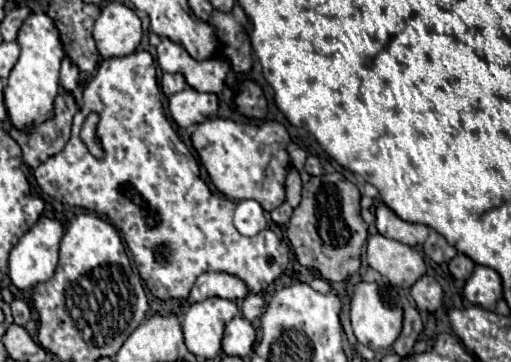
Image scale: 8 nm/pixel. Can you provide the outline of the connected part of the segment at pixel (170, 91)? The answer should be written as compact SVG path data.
M164 73L162 75L162 81L160 81L160 87L162 87L162 91L164 91L164 95L174 95L176 91L182 91L184 87L188 87L188 83L186 83L186 79L184 79L184 75L182 73Z

